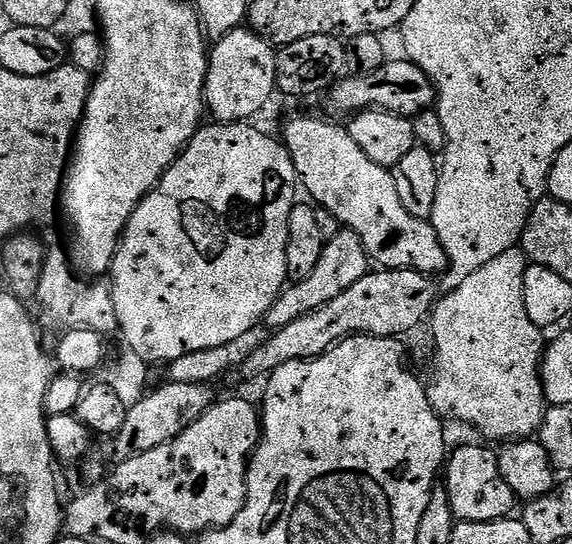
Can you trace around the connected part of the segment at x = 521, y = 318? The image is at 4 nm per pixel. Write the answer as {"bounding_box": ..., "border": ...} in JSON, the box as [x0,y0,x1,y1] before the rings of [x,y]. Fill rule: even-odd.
{"bounding_box":[427,247,545,441],"border":[[[519,247],[501,253],[489,265],[477,269],[473,277],[461,281],[457,289],[446,292],[436,302],[430,316],[431,339],[435,342],[435,384],[427,387],[427,396],[436,415],[452,415],[476,427],[487,439],[514,441],[531,437],[543,425],[545,396],[541,364],[545,350],[544,332],[525,313],[525,273],[527,255]]]}

